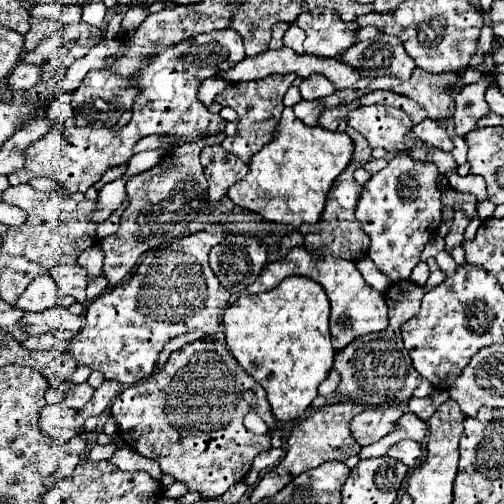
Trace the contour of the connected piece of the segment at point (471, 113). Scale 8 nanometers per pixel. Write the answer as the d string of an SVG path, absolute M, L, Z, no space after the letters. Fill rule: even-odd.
M484 74L480 82L474 82L472 86L464 86L464 90L456 96L456 112L454 112L454 124L456 124L456 134L466 136L470 130L476 128L478 120L484 118L490 108L484 98L492 74Z

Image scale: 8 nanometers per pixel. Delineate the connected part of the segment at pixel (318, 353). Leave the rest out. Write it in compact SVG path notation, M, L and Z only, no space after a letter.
M290 276L282 280L274 290L262 294L244 294L232 306L228 306L224 314L224 334L232 356L268 392L272 414L282 422L304 414L310 402L318 396L318 386L328 378L332 370L334 350L330 344L328 316L330 302L324 288L306 276Z

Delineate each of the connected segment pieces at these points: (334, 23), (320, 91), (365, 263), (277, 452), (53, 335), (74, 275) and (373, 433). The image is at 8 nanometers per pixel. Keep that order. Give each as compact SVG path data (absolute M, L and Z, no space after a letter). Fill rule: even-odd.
M316 8L300 14L296 18L296 26L306 32L304 52L324 58L338 58L340 52L356 44L354 22L342 22L334 10Z
M314 74L300 84L300 92L302 92L304 100L316 100L322 96L330 96L334 90L336 88L332 86L332 82L320 74Z
M366 256L366 258L362 258L362 260L358 260L356 262L356 266L358 266L358 270L360 270L360 274L364 276L364 280L374 288L374 290L378 290L378 292L384 292L384 290L388 290L388 286L390 286L390 280L374 266L374 262Z
M270 448L270 450L264 450L264 452L260 452L260 454L254 458L252 468L258 470L258 472L262 472L262 470L272 468L274 464L278 464L280 458L282 458L282 448Z
M48 330L40 336L30 336L28 340L22 342L24 348L34 348L34 350L66 350L68 342L74 334L68 330Z
M78 264L56 266L52 270L52 278L56 280L60 294L70 294L78 302L86 302L86 272Z
M386 408L386 410L364 410L350 422L350 432L360 446L368 446L378 442L382 436L394 430L396 420L404 412L400 408Z

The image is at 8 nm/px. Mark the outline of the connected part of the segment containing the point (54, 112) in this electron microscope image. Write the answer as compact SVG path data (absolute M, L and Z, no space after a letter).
M58 98L52 100L52 104L48 106L48 118L52 124L58 124L58 122L64 122L68 118L72 118L72 106L70 104L64 104L60 102Z

